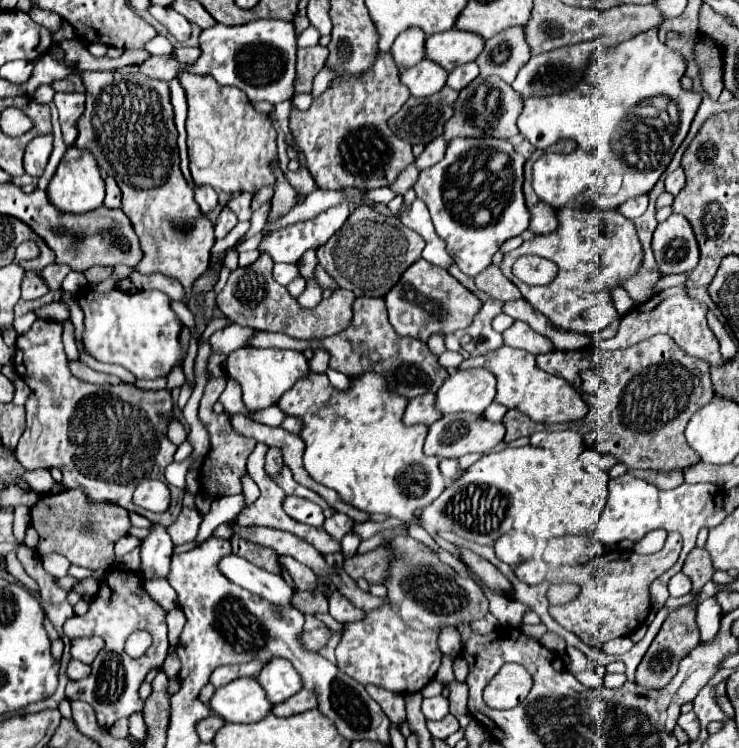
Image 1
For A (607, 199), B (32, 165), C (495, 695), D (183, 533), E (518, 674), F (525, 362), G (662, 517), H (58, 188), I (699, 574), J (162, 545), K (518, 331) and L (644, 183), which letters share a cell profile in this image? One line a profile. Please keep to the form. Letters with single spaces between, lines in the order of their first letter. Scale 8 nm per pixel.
A L
B
C E
D
F
G
H
I
J
K

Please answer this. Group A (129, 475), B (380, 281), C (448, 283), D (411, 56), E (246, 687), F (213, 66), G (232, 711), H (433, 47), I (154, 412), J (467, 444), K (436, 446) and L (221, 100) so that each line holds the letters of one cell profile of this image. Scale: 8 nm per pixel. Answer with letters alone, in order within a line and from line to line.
A I
B
C
D
E G
F
H
J K
L

